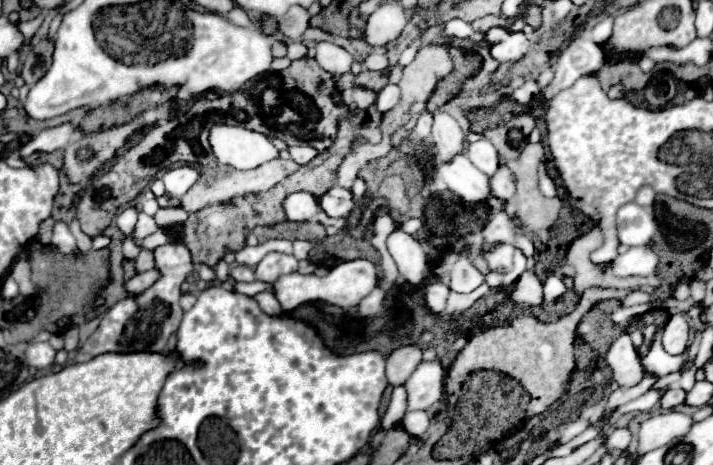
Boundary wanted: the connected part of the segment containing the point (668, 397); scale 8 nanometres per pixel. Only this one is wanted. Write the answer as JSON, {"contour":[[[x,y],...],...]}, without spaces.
{"contour":[[[666,390],[664,396],[662,396],[662,400],[660,400],[662,410],[672,410],[672,408],[680,406],[684,402],[684,396],[686,396],[684,390]]]}

